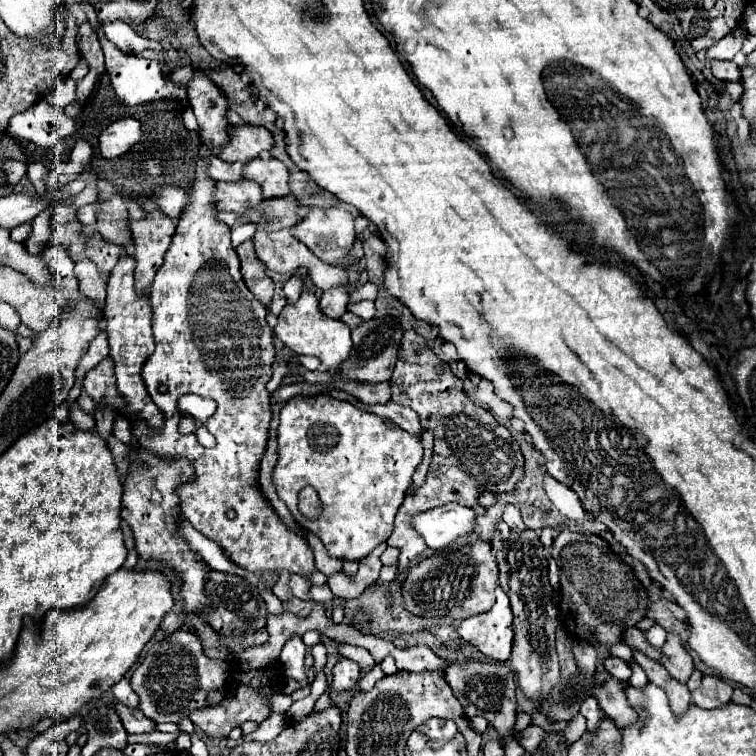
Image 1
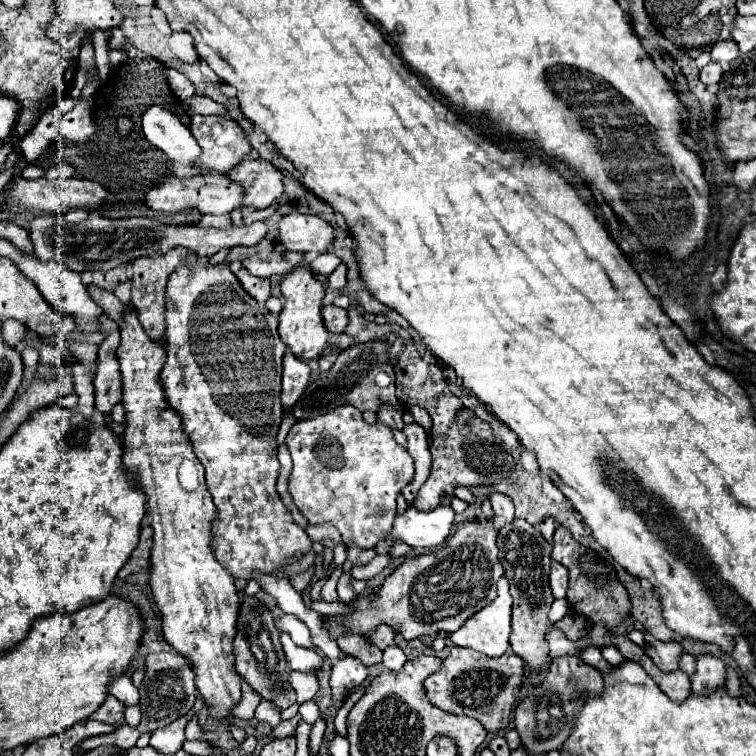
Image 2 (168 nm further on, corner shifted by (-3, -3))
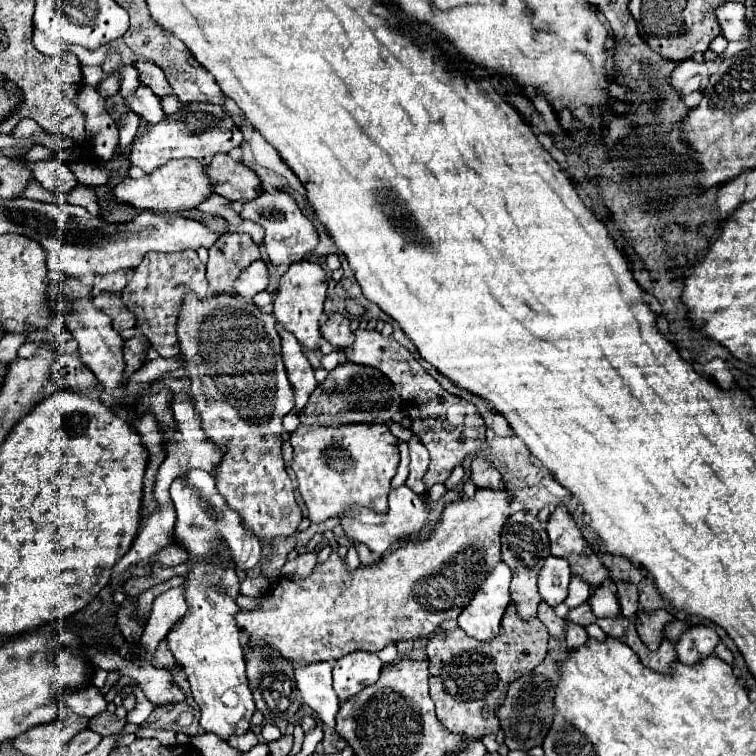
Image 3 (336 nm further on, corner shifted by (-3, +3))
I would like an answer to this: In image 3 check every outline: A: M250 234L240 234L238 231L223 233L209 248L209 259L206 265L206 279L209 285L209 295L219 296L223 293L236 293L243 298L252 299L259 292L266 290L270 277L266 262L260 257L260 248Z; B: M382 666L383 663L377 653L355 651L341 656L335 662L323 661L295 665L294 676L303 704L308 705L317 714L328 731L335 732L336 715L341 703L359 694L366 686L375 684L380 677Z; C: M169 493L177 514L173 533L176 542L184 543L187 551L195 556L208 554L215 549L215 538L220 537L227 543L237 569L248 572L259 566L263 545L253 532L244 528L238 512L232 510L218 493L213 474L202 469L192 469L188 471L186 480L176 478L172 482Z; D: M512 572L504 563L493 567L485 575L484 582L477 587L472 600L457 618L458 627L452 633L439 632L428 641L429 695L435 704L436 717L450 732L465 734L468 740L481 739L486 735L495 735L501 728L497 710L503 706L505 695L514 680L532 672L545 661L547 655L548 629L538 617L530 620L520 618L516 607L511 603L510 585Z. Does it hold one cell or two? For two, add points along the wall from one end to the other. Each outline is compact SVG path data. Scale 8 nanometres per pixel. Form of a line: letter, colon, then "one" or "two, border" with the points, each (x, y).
A: two, border (259, 259), (255, 259), (234, 279), (235, 292)
B: two, border (332, 662), (332, 686), (335, 695), (341, 702)
C: one
D: two, border (510, 602), (501, 617), (498, 633), (491, 639), (479, 640), (466, 634), (459, 626)

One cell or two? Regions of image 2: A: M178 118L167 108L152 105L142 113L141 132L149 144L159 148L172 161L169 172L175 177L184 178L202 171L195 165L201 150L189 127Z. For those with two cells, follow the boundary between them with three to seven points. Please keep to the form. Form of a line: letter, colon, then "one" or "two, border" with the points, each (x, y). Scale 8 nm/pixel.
A: one

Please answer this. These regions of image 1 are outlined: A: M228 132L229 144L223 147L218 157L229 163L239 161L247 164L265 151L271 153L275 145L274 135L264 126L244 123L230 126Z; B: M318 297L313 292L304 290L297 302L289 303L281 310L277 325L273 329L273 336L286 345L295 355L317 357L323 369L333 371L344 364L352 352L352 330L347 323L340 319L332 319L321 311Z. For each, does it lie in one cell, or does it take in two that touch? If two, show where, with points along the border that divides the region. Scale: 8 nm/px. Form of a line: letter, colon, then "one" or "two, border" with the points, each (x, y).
A: one
B: one

